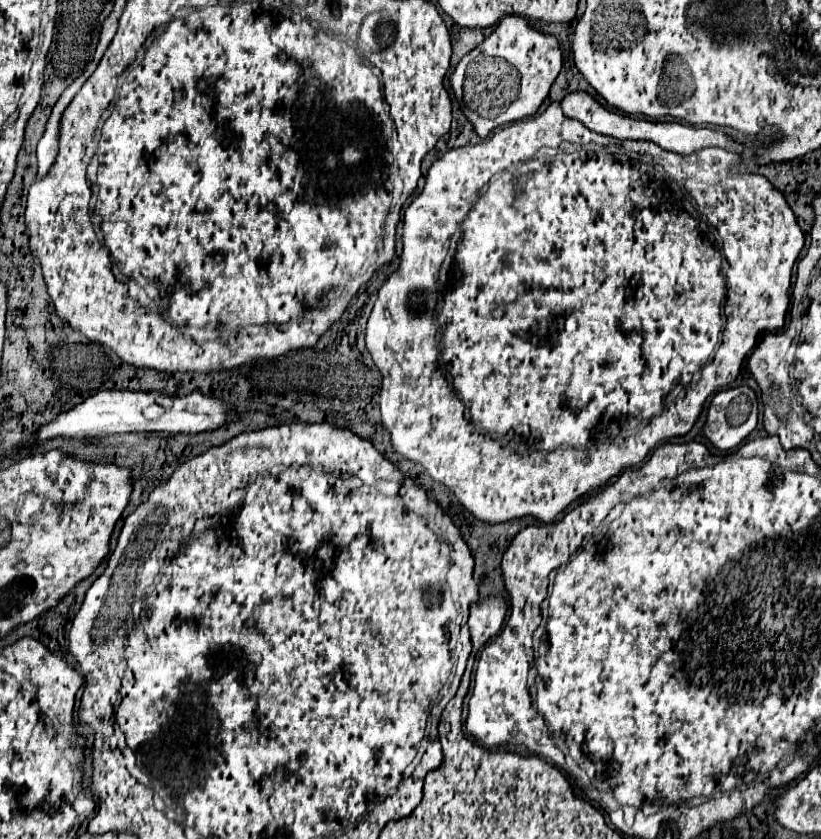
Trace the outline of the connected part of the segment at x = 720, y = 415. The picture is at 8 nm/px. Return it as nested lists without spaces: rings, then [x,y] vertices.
[[[742,385],[742,387],[734,387],[734,389],[726,389],[714,395],[714,399],[708,405],[708,413],[706,413],[706,423],[702,427],[704,437],[722,451],[734,449],[738,447],[754,429],[758,423],[758,399],[756,393]]]

